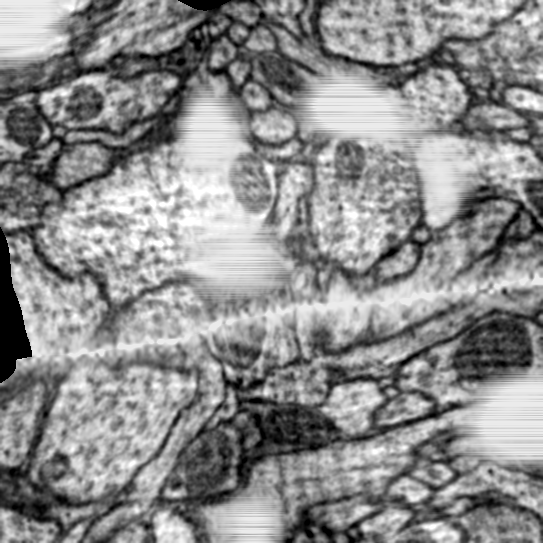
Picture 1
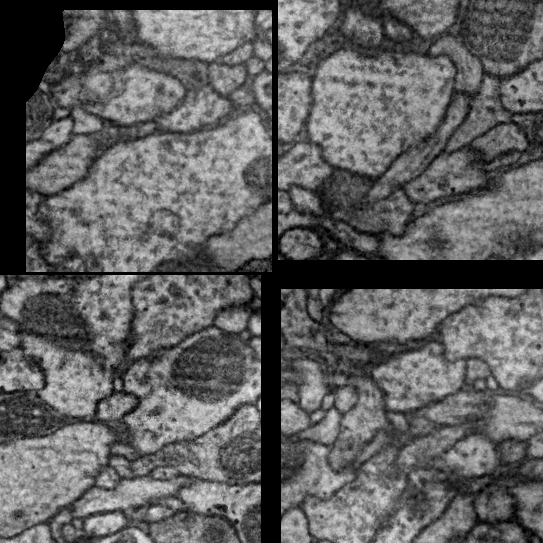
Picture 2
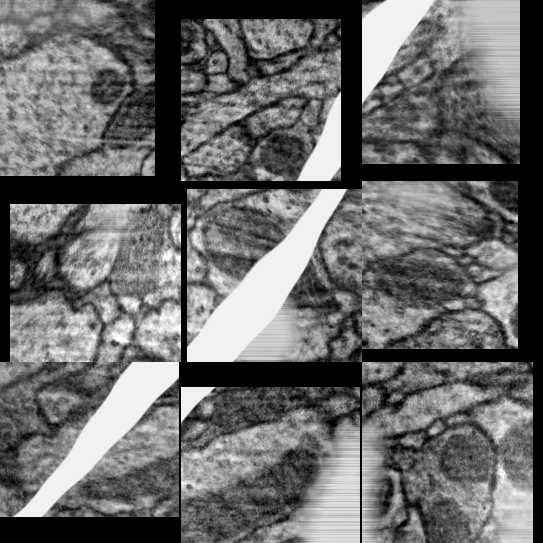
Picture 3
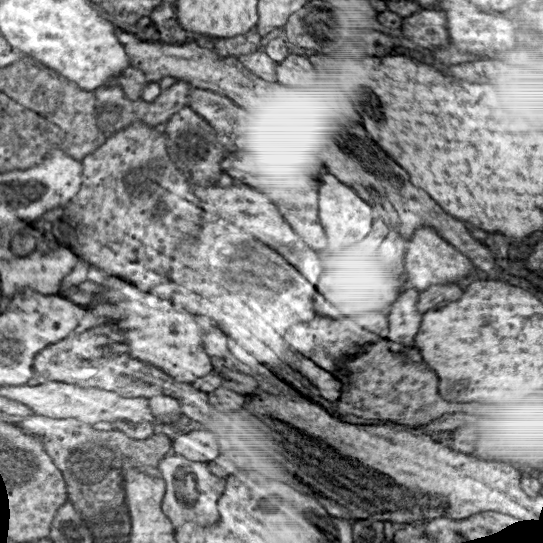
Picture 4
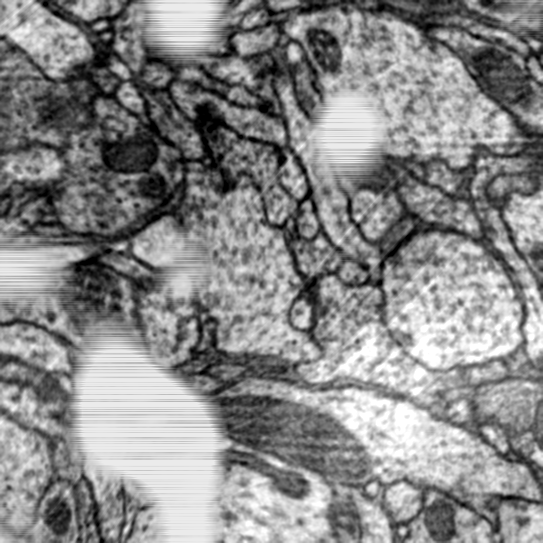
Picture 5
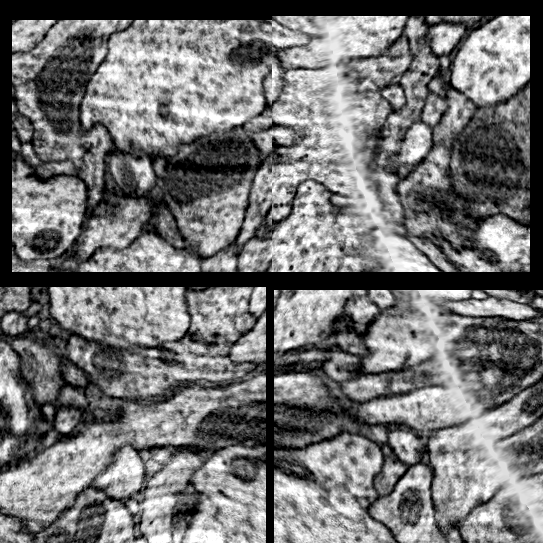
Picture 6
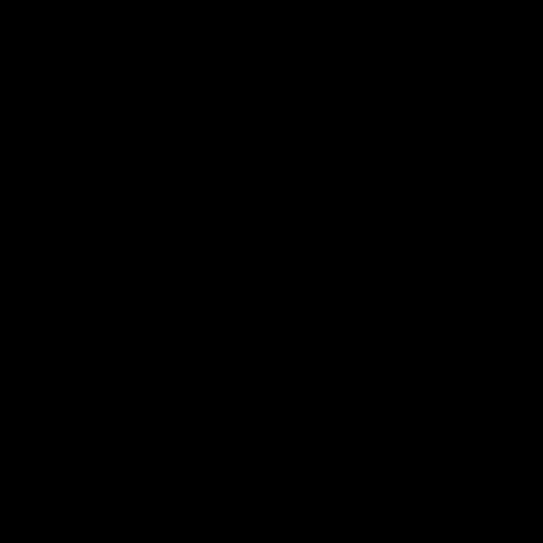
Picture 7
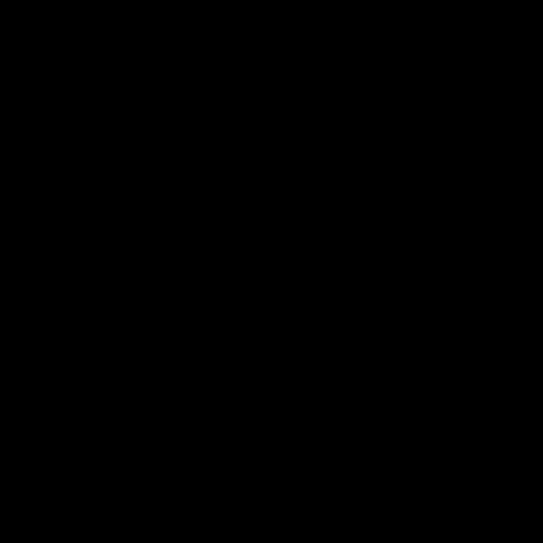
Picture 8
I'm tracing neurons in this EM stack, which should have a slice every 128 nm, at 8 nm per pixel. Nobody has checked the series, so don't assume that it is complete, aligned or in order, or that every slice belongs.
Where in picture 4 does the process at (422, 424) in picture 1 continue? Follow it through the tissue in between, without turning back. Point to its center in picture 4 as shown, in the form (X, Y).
(359, 469)

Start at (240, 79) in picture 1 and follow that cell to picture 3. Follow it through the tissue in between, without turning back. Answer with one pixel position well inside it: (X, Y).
(42, 24)

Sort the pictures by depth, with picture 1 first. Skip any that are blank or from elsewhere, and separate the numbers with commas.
1, 2, 3, 4, 5, 6

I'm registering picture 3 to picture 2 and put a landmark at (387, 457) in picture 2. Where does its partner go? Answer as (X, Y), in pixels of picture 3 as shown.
(255, 110)

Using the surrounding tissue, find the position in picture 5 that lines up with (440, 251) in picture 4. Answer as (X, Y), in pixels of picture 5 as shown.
(384, 206)

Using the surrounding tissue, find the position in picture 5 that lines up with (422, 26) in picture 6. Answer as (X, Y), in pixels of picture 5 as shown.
(132, 4)

